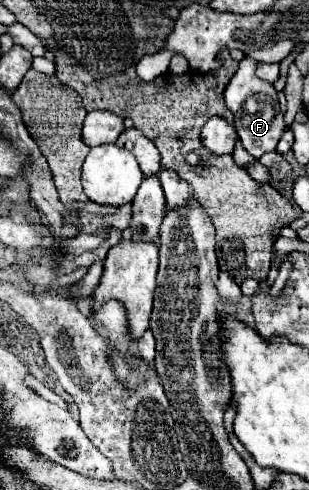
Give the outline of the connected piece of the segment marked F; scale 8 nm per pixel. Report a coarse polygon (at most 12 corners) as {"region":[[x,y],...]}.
{"region":[[245,57],[225,87],[233,125],[253,157],[285,131],[275,87]]}

